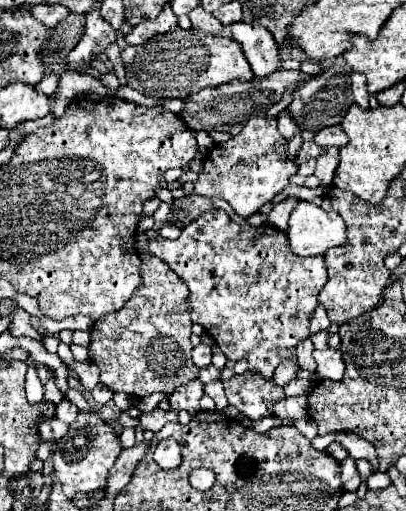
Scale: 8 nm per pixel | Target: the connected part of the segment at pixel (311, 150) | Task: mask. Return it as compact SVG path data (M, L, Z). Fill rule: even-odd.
M303 132L303 148L297 156L297 162L307 162L309 158L319 158L323 152L327 152L325 146L317 146L313 140L313 132Z

